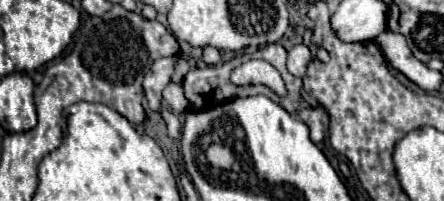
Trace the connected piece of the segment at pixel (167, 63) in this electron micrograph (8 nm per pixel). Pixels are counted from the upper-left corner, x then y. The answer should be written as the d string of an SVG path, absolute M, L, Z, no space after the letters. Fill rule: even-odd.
M178 54L176 56L170 56L170 58L158 58L150 72L144 76L144 82L142 82L142 88L146 92L146 100L148 100L148 106L154 110L154 112L162 112L160 110L160 102L162 102L162 88L170 82L170 76L172 76L172 70L174 70L174 62L176 62Z

